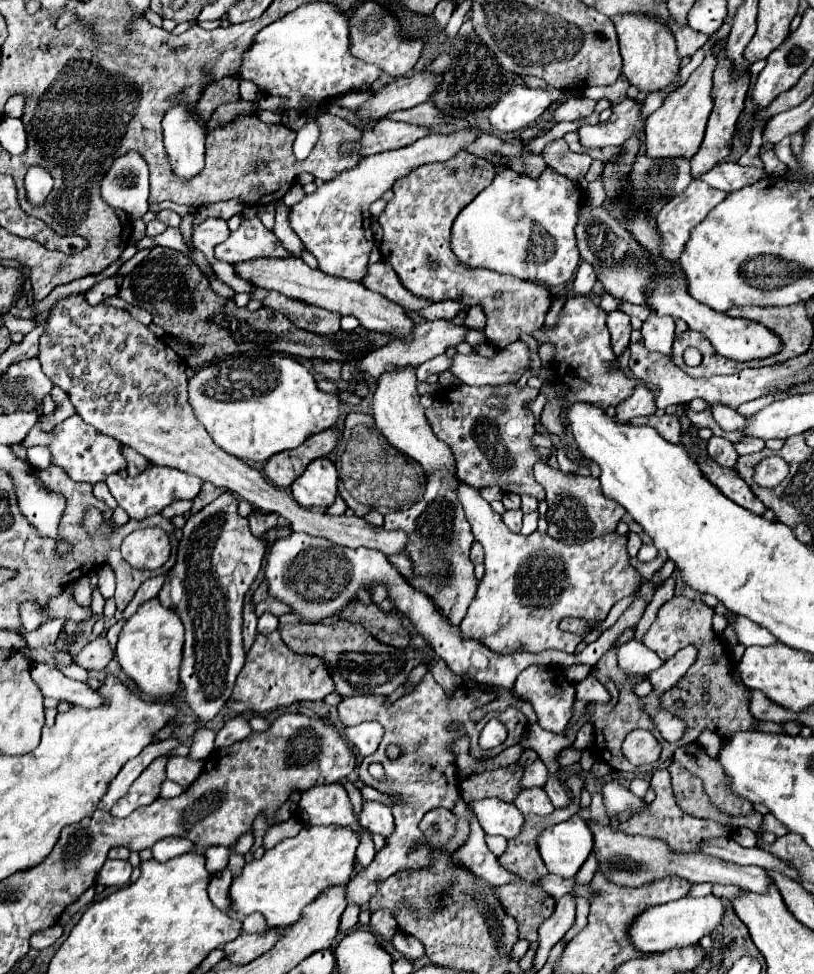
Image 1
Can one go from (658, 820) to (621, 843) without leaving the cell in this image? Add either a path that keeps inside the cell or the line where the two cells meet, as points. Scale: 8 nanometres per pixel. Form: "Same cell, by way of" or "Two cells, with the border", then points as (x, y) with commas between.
Two cells, with the border (619, 829), (622, 829), (622, 832), (626, 834), (659, 838), (666, 841), (670, 845), (671, 851), (674, 852), (688, 853), (699, 851)

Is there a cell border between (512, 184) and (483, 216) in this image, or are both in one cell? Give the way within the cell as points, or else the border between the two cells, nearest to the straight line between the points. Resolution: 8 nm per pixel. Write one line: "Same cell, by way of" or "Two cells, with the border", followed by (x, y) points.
Same cell, by way of (501, 201)

